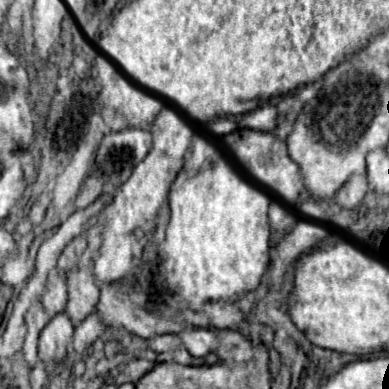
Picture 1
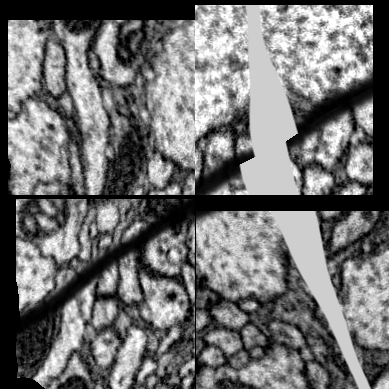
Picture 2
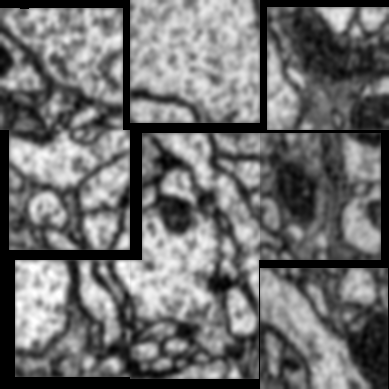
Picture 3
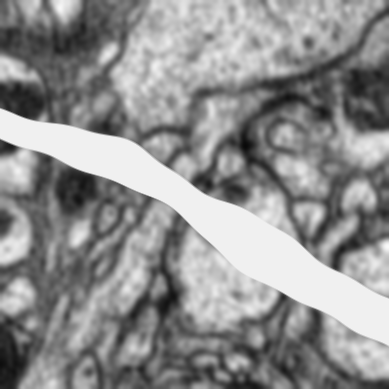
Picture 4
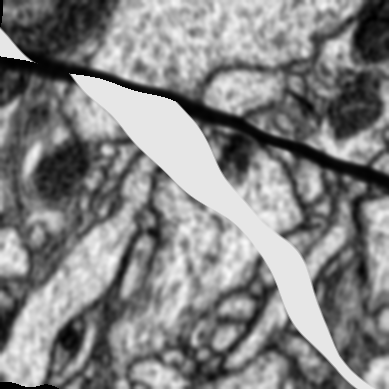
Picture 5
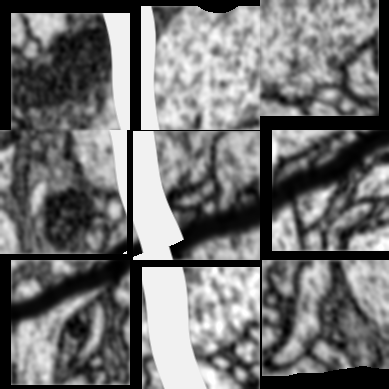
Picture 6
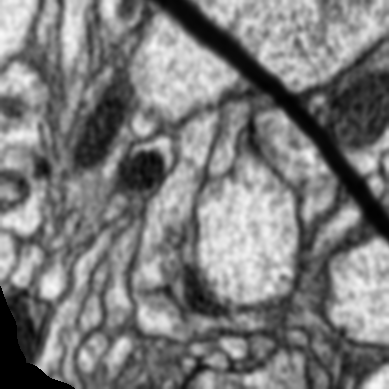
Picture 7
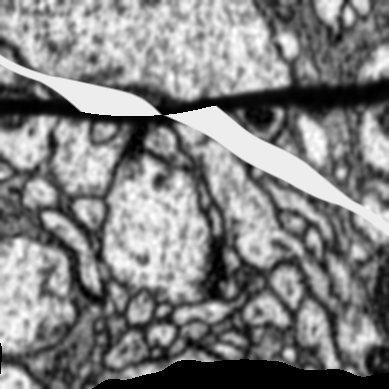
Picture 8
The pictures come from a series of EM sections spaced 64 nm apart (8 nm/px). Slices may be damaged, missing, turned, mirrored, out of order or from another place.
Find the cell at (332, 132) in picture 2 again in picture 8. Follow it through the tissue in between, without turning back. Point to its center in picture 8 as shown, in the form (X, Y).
(83, 171)

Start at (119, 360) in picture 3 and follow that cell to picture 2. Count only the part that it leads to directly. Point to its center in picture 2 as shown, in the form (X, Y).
(252, 335)

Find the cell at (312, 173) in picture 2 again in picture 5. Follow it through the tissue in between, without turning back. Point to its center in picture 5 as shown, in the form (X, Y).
(308, 178)

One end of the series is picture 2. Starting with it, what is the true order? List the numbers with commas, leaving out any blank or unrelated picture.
2, 7, 1, 8, 4, 3, 6, 5

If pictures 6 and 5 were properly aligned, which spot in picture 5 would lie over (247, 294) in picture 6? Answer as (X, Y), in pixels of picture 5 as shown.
(221, 259)

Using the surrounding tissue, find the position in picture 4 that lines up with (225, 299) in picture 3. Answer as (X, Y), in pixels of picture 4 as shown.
(159, 314)

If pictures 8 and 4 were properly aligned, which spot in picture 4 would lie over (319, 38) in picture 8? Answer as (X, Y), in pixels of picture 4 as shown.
(78, 48)

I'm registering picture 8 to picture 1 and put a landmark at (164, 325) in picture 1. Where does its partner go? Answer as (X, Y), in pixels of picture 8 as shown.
(199, 312)

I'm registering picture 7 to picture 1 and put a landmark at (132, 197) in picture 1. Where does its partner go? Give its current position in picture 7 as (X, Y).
(160, 209)

